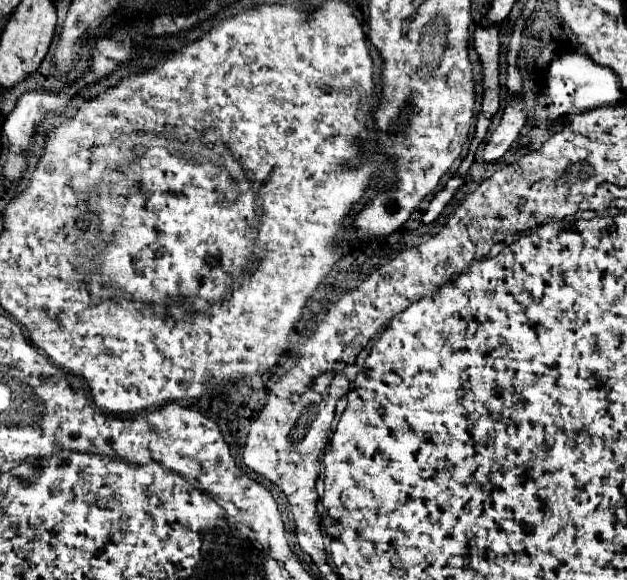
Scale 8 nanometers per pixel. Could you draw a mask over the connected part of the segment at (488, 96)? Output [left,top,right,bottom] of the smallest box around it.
[474,23,500,139]

